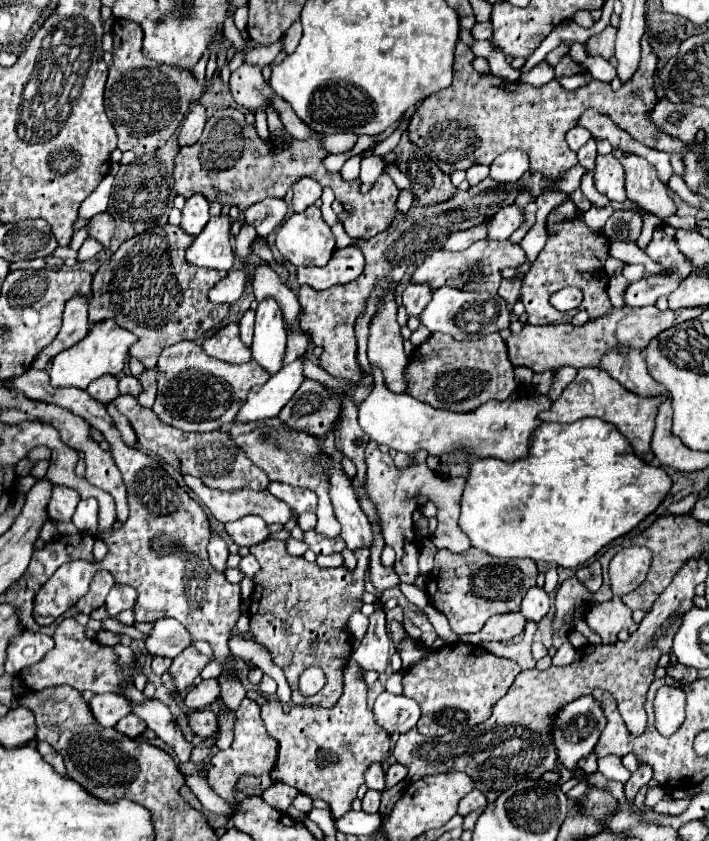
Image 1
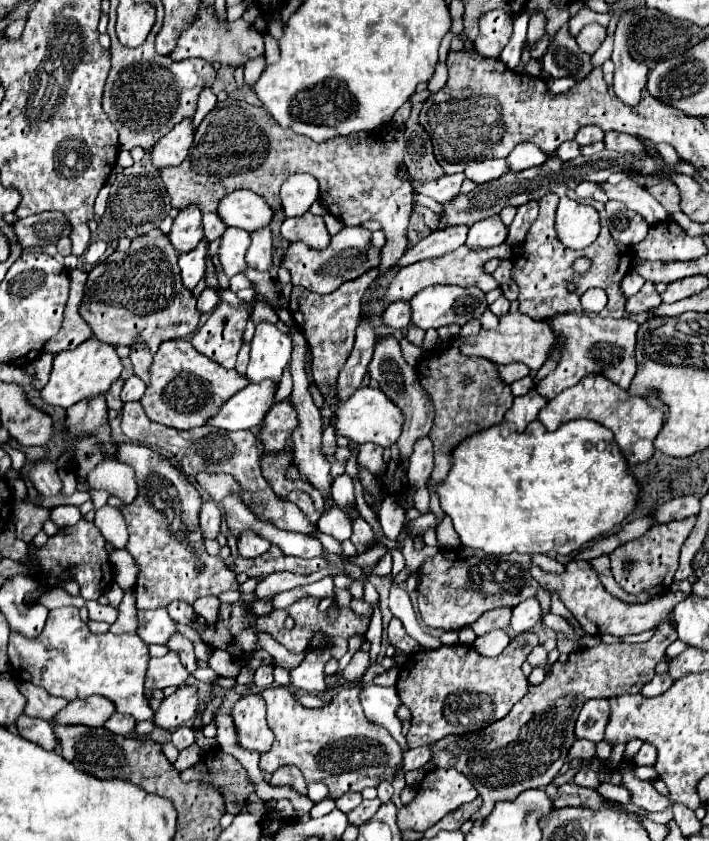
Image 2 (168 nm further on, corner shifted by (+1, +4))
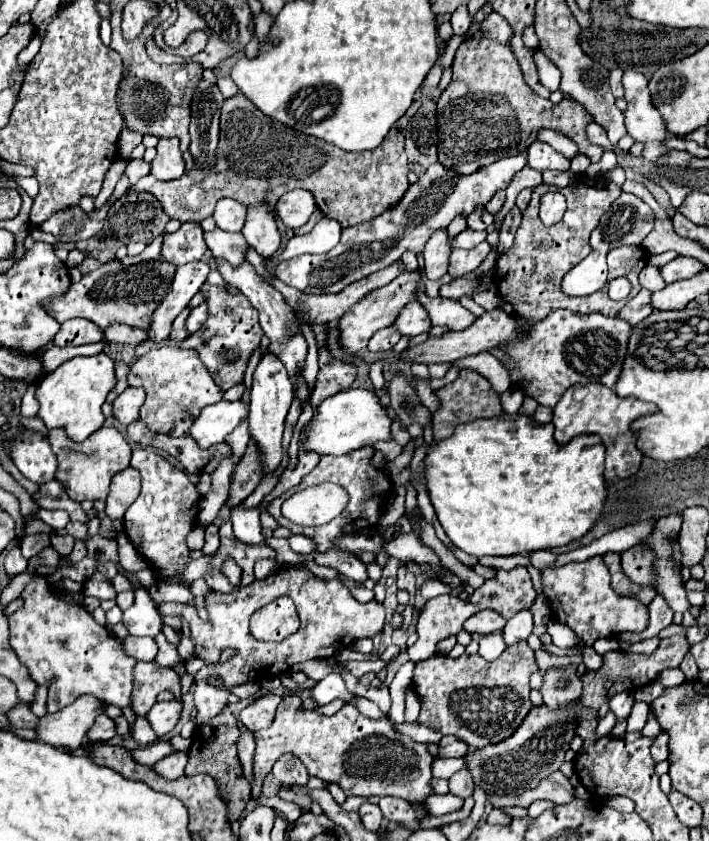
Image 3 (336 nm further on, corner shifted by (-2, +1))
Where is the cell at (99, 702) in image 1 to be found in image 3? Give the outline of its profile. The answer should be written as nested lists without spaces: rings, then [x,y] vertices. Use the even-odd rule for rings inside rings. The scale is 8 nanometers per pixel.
[[[81,695],[69,707],[45,715],[37,727],[37,735],[43,743],[77,749],[101,713],[105,713],[105,707],[99,699],[93,695]]]

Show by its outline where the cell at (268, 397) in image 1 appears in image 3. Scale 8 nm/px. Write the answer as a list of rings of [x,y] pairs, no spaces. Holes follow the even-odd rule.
[[[241,399],[219,401],[201,411],[195,419],[189,435],[199,443],[199,447],[211,447],[227,439],[227,435],[249,415],[249,405]]]

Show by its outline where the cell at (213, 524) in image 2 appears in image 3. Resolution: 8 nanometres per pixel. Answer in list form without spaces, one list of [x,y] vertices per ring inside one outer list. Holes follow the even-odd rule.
[[[227,457],[227,459],[221,461],[217,471],[213,473],[213,487],[211,487],[211,491],[201,497],[201,505],[199,505],[199,513],[197,513],[199,523],[205,523],[205,525],[213,525],[215,523],[221,507],[225,505],[225,501],[229,497],[231,471],[233,471],[231,457]]]

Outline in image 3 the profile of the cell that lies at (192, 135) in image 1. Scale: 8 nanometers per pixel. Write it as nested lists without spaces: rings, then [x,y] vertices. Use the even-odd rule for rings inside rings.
[[[159,139],[157,155],[151,163],[151,175],[161,181],[177,179],[185,173],[183,153],[179,149],[179,139]]]

